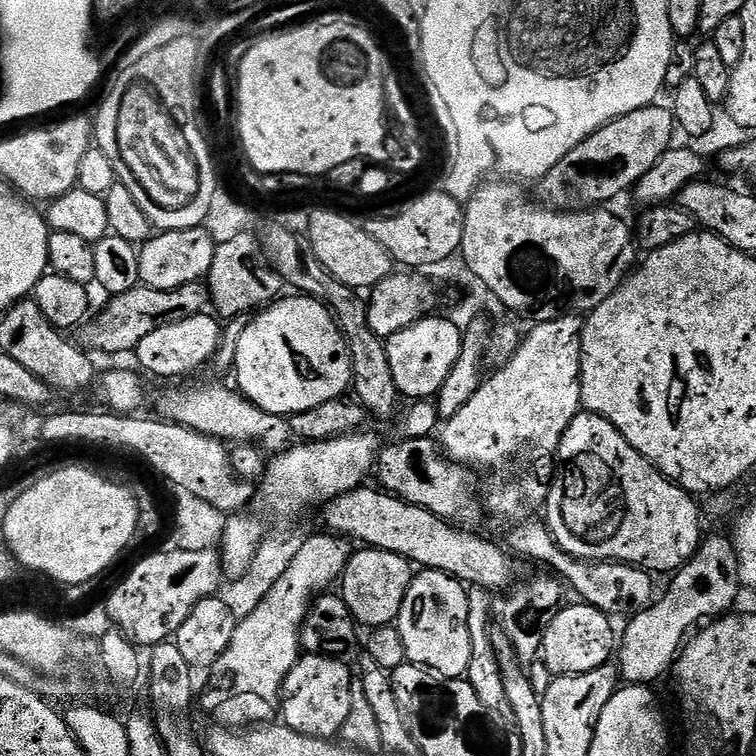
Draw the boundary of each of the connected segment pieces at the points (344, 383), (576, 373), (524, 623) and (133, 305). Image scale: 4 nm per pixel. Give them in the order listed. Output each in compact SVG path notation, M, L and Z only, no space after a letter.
M288 295L259 309L249 319L238 338L234 365L234 384L244 397L262 410L285 418L314 410L322 402L341 399L352 383L348 343L328 305L313 296Z
M563 316L550 322L533 323L529 327L532 329L528 337L525 335L515 352L507 357L508 362L489 380L487 377L474 398L470 398L470 402L466 402L458 414L447 417L439 429L438 444L449 460L488 475L488 508L504 520L527 521L539 508L541 511L547 505L552 477L556 475L562 434L566 434L570 422L582 408L580 359L584 326L585 321L578 316Z
M544 575L548 576L538 576L518 588L513 587L506 594L509 595L505 599L498 598L493 604L491 598L493 595L487 589L473 587L469 589L467 626L470 628L471 658L466 679L474 688L474 692L481 699L482 704L490 712L498 716L500 714L504 717L504 720L512 718L513 710L510 709L510 704L505 698L505 684L500 670L500 663L493 648L492 635L488 628L490 612L492 610L493 614L501 620L502 630L510 638L517 659L524 664L533 663L543 649L544 631L541 624L546 617L549 617L561 605L562 601L560 600L564 592L563 583L555 575Z
M201 281L187 283L178 290L160 291L152 287L137 285L134 290L127 291L124 295L111 297L106 310L77 329L77 345L92 354L122 354L135 351L138 343L150 334L152 329L161 328L170 322L182 321L201 315L209 305L208 287Z

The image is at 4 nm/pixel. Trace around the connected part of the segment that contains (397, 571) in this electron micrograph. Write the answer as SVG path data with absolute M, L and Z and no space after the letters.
M360 548L353 551L340 579L340 597L357 623L367 629L389 627L399 619L406 590L412 584L414 568L404 556L380 549Z

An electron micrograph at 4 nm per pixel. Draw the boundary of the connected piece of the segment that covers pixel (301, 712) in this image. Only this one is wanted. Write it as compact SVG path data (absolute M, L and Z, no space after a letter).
M301 655L290 674L286 674L284 689L278 697L278 709L287 728L319 740L339 737L350 714L350 686L354 679L353 669L351 672L344 664L347 663L335 656Z

